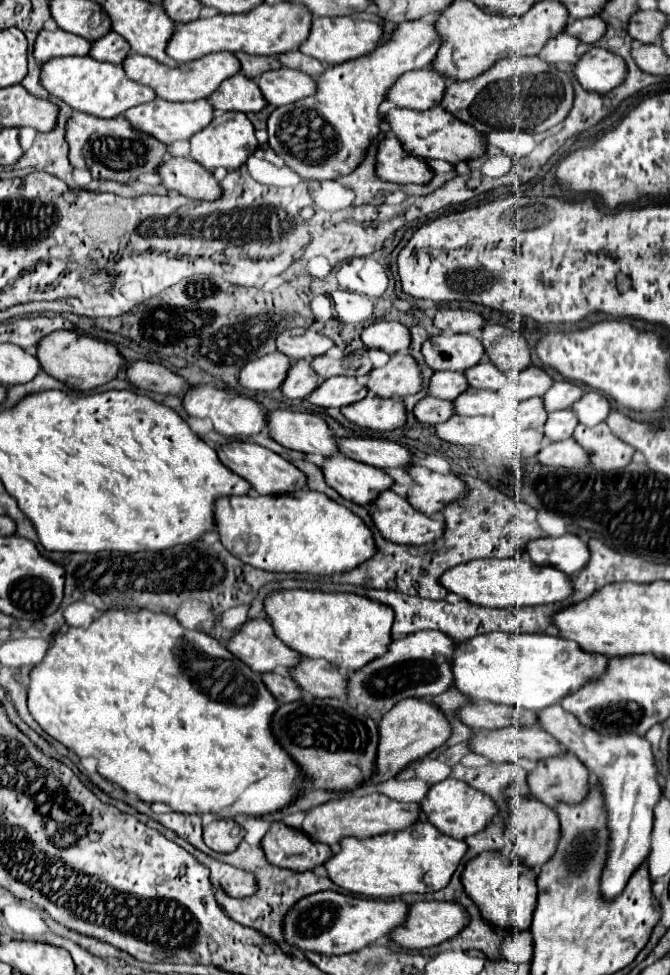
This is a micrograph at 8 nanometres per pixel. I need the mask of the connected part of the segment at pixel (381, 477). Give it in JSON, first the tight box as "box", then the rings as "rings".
{"box":[324,456,394,504],"rings":[[[332,456],[324,462],[326,482],[336,488],[336,492],[356,504],[372,504],[380,492],[390,490],[394,480],[374,466],[366,466],[348,456]]]}

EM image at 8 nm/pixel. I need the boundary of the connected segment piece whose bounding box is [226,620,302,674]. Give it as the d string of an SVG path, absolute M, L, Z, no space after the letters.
M248 620L226 644L236 658L248 664L254 672L266 674L276 668L292 670L300 664L300 654L280 642L268 620Z

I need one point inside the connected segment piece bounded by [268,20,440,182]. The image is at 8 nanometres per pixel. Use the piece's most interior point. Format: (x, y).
(322, 137)

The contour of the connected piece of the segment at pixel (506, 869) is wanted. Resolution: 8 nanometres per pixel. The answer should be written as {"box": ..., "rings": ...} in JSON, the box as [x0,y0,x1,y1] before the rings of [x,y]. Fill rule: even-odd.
{"box":[462,852,536,932],"rings":[[[484,852],[484,856],[476,856],[476,860],[470,860],[462,872],[462,884],[468,894],[468,898],[478,906],[482,918],[496,930],[506,928],[508,932],[522,932],[528,930],[528,924],[532,922],[532,912],[536,908],[536,876],[528,876],[520,864],[512,864],[508,858],[502,854],[494,852]]]}

